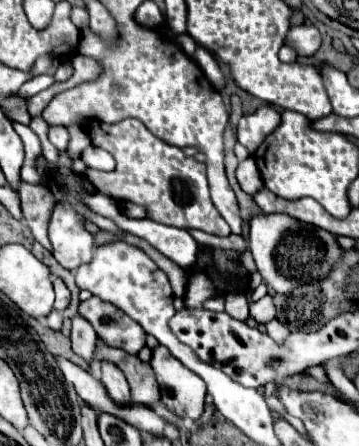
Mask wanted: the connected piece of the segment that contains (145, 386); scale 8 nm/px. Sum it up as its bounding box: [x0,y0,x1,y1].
[94,338,160,406]

